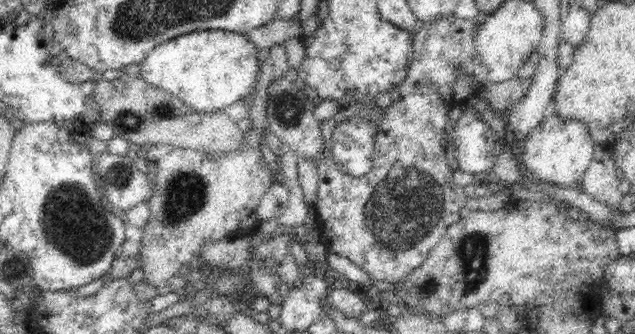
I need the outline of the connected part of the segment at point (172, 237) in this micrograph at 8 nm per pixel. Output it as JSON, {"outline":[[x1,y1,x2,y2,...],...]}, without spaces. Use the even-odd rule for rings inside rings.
{"outline":[[272,45,266,60,261,64,260,76,255,82,256,94,249,107,248,119,253,122,253,129,245,132,244,142,239,148,232,151,219,153,219,158,209,160,206,154,194,149,181,149,170,145,150,145,144,148,142,155,147,160,147,166,152,172,152,196,146,202,150,209,150,218,146,226,142,228,141,247,137,258,140,268,144,269,144,282,151,288,161,288,168,283,170,278,183,272,191,260,199,256,202,245,226,236,232,236,240,230,250,230,258,224,258,216,255,213,260,199,270,188,273,180,264,155,260,150,260,142,264,141,264,134,269,130,266,105,267,88,274,80,284,78,286,72,291,70,289,60,285,53,285,46]]}

